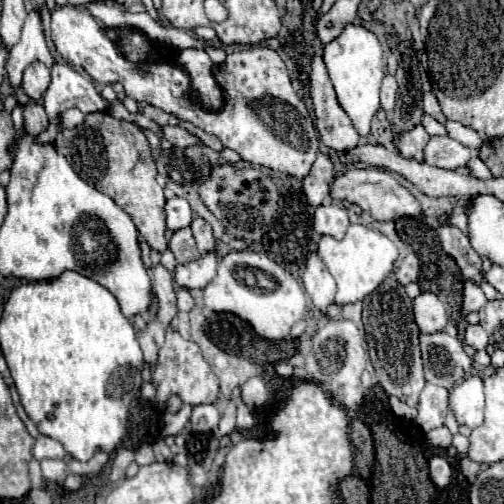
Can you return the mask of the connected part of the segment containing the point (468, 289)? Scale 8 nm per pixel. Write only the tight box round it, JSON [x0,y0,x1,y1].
[462,282,486,314]

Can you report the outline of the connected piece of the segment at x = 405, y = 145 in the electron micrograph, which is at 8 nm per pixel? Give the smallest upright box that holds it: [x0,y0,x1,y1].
[394,124,428,162]

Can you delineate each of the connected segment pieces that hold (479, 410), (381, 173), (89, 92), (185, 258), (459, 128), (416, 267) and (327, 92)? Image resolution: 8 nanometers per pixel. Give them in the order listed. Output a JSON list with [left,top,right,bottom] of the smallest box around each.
[[450,376,484,428],[330,168,420,220],[44,62,108,122],[170,228,200,264],[444,120,484,150],[394,252,420,286],[310,56,360,152]]

